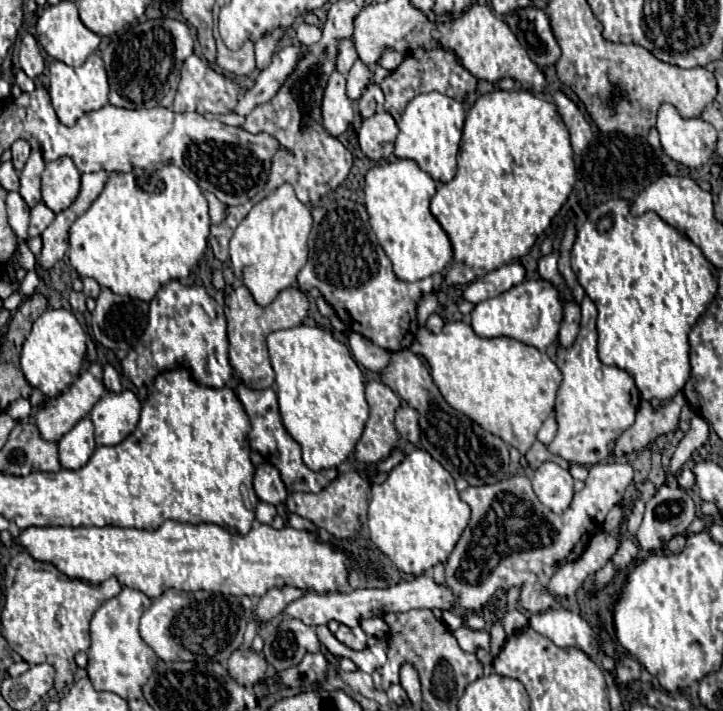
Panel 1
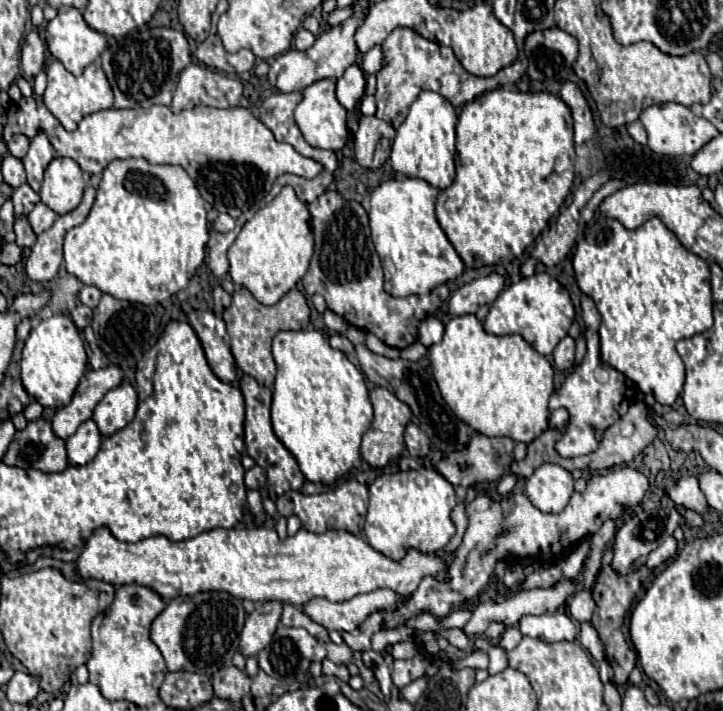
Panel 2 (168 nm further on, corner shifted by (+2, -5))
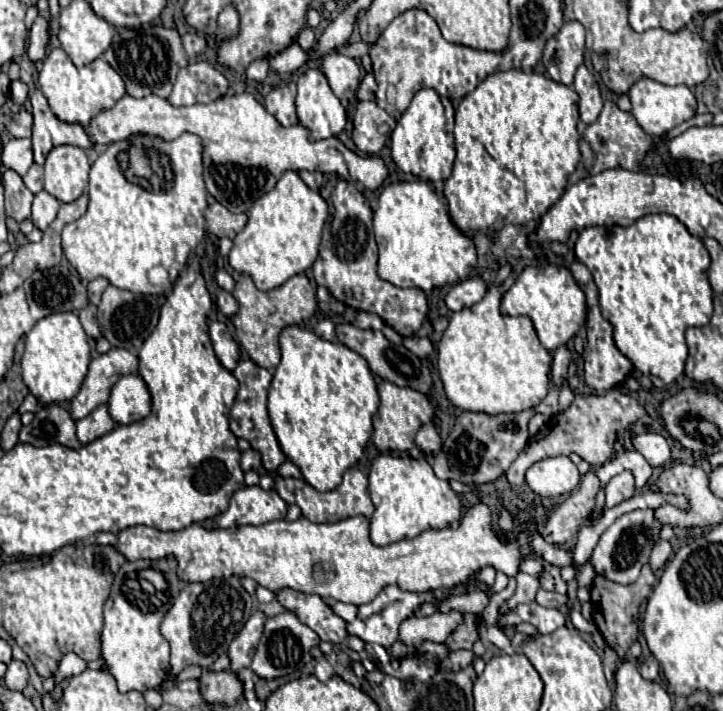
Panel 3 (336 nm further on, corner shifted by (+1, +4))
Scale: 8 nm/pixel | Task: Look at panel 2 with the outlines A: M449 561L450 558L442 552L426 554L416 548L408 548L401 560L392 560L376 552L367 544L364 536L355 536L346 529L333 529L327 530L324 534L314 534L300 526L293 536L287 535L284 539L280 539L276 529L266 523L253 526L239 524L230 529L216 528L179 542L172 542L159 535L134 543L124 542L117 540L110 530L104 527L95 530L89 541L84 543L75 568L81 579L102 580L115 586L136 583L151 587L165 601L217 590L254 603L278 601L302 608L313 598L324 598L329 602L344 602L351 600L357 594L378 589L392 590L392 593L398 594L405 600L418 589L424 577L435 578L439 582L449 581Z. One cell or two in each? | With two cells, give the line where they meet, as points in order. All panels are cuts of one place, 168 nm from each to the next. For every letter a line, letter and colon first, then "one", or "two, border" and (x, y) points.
A: one

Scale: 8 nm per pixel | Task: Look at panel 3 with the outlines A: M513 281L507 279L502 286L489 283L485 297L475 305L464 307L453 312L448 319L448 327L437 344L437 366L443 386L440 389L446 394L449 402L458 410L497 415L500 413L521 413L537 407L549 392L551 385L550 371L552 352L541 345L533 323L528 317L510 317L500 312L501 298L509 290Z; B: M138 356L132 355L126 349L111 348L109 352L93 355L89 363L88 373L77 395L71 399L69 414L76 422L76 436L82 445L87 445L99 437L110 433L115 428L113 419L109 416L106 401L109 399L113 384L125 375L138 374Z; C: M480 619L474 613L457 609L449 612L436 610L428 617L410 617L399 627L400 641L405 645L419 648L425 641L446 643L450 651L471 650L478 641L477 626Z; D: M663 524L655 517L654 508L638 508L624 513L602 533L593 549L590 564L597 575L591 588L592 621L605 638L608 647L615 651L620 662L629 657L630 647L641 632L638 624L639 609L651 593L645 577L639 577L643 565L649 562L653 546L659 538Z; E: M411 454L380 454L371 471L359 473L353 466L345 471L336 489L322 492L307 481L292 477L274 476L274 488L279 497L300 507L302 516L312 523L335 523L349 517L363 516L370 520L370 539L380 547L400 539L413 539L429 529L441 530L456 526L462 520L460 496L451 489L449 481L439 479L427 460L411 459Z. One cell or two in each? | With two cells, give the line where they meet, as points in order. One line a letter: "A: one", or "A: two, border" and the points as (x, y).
A: one
B: two, border (105, 404), (99, 404), (76, 422)
C: two, border (464, 613), (461, 623), (446, 639), (446, 642)
D: two, border (597, 574), (622, 584), (632, 583), (639, 577)
E: two, border (366, 472), (368, 492), (373, 505), (370, 519)

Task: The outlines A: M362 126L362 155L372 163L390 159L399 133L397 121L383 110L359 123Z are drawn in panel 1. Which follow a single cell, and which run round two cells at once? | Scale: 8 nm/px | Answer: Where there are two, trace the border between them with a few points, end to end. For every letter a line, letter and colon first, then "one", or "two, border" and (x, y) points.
A: one

